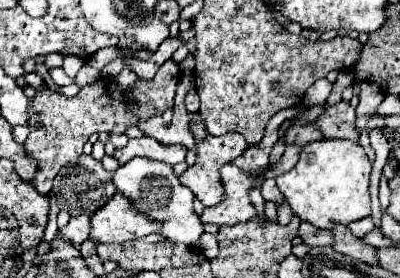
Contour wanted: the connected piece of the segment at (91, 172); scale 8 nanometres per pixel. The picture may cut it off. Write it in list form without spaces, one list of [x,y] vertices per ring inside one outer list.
[[[82,154],[76,160],[76,164],[68,166],[62,174],[54,178],[52,194],[58,198],[60,210],[66,210],[72,216],[80,216],[80,214],[94,214],[96,210],[100,210],[116,194],[116,186],[112,182],[112,172],[104,170],[104,166],[92,156]]]

